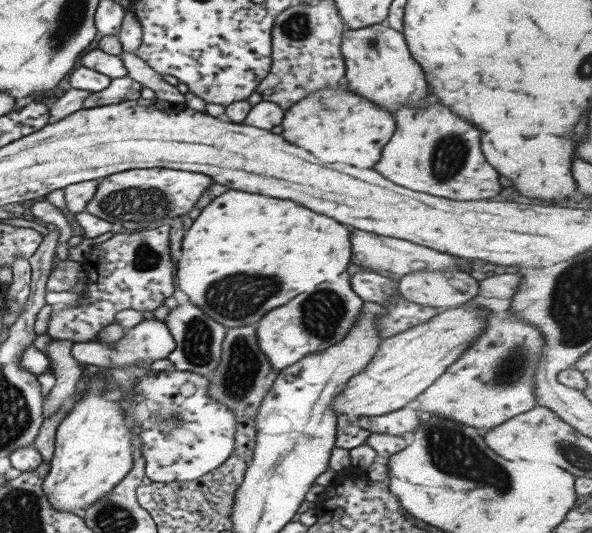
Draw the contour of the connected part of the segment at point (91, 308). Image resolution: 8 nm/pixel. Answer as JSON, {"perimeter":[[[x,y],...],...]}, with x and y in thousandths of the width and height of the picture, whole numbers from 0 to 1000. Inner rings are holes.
{"perimeter":[[[291,418],[264,430],[209,437],[196,432],[179,452],[164,456],[137,490],[147,520],[140,559],[103,583],[88,583],[79,625],[93,636],[162,642],[166,625],[188,606],[206,580],[260,583],[280,557],[299,553],[296,505],[287,478],[285,437]]]}

